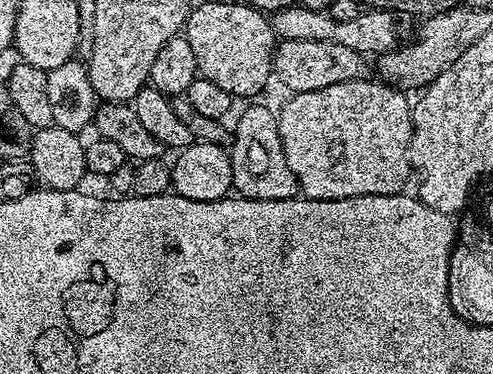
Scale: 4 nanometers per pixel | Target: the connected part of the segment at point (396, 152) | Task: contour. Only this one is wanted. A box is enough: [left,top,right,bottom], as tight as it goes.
[279,78,412,200]

